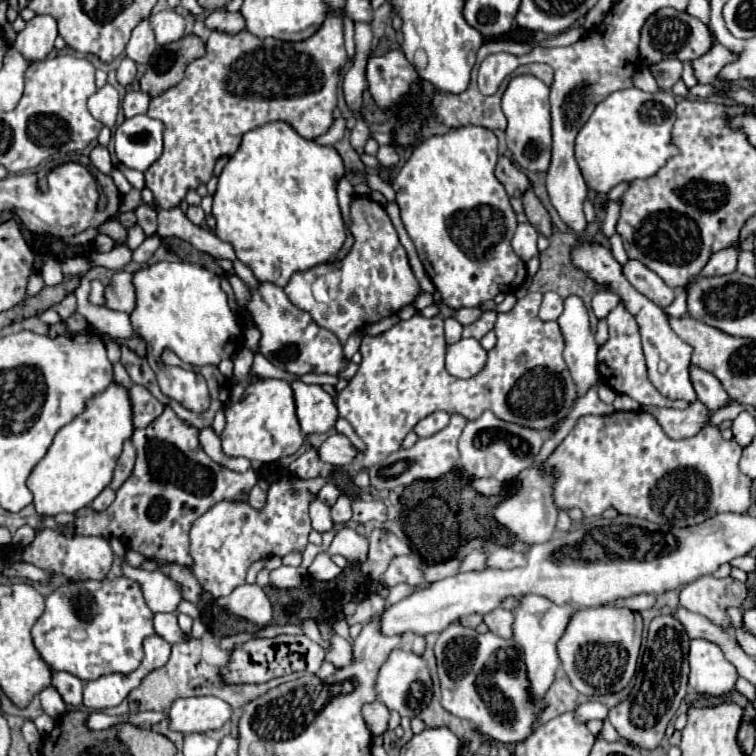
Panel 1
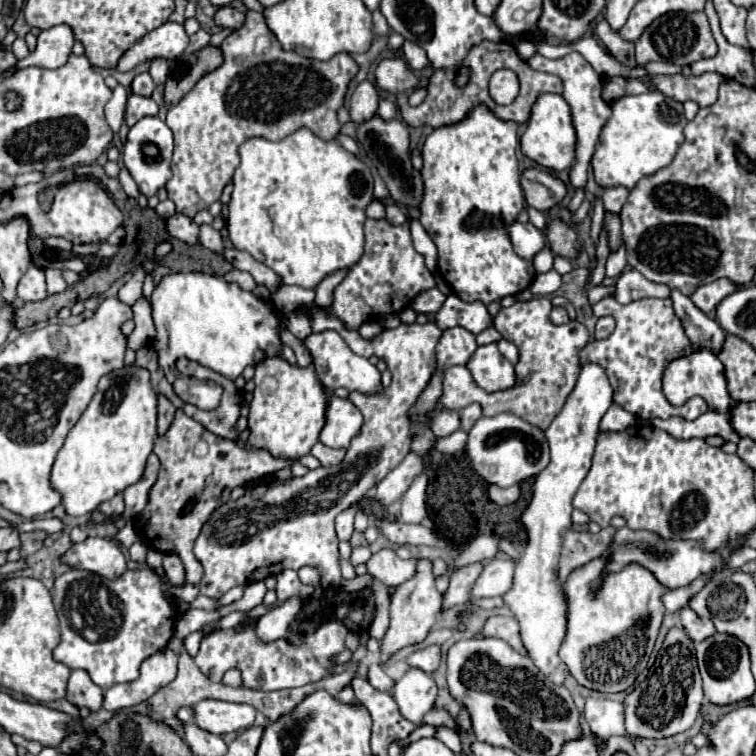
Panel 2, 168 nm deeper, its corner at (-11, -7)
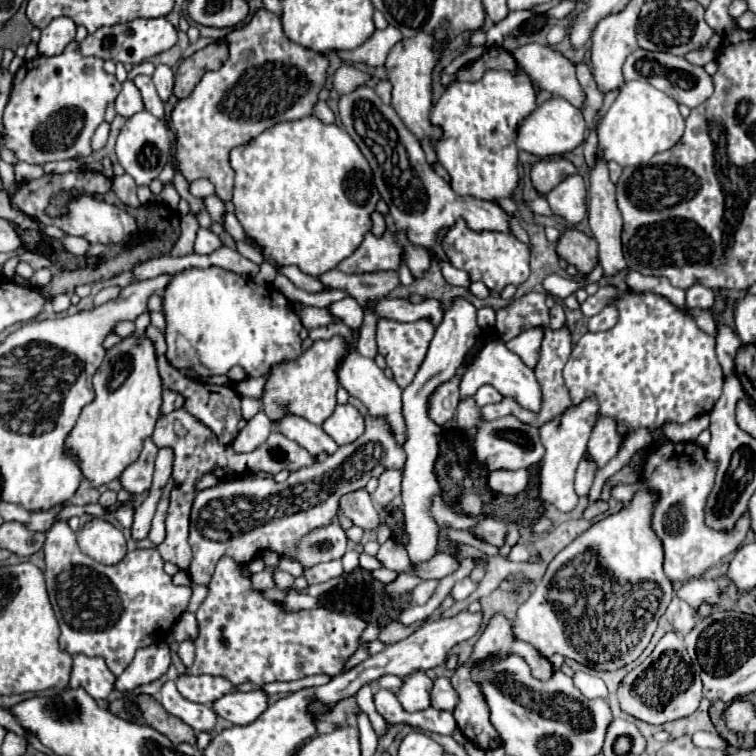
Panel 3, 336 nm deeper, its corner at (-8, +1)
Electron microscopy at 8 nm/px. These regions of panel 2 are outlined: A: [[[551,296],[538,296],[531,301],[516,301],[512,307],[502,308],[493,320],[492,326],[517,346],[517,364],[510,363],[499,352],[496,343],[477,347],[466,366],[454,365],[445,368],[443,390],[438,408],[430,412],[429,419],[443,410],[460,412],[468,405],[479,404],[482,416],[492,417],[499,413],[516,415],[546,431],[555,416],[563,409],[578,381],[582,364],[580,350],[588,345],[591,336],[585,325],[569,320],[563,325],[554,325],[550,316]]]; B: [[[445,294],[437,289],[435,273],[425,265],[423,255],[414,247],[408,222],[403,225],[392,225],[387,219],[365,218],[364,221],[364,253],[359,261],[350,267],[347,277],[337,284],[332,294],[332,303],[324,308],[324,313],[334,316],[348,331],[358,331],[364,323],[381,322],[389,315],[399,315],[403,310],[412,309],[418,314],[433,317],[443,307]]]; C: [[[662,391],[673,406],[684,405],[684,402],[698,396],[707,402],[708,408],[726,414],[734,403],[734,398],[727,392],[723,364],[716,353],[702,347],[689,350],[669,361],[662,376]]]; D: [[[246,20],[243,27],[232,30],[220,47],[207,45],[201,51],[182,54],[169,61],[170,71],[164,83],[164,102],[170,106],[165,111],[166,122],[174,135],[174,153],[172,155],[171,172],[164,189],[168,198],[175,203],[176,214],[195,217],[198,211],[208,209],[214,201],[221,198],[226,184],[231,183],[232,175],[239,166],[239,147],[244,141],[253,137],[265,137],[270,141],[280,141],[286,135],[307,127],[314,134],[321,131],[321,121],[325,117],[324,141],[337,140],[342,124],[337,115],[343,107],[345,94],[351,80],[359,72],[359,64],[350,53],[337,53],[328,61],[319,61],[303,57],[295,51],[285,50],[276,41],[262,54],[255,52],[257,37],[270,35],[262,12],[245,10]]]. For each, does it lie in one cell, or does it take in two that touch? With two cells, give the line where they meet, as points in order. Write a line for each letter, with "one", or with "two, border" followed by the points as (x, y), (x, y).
A: two, border (514, 364), (513, 384), (510, 387), (492, 392), (481, 388), (473, 380), (466, 366)
B: two, border (436, 286), (423, 290), (410, 303), (410, 308)
C: one
D: two, border (220, 47), (223, 57), (222, 63), (207, 72), (177, 102), (170, 106)

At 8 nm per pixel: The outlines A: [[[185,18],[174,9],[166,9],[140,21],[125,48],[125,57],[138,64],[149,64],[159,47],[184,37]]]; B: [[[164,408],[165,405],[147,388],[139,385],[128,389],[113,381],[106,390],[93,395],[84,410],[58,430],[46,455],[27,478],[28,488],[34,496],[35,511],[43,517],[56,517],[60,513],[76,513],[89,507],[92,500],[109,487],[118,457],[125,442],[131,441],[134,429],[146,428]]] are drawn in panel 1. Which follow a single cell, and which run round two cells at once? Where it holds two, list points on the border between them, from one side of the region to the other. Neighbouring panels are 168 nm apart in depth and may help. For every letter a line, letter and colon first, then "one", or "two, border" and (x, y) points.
A: two, border (149, 18), (155, 44), (158, 47)
B: two, border (129, 389), (132, 424), (135, 428)

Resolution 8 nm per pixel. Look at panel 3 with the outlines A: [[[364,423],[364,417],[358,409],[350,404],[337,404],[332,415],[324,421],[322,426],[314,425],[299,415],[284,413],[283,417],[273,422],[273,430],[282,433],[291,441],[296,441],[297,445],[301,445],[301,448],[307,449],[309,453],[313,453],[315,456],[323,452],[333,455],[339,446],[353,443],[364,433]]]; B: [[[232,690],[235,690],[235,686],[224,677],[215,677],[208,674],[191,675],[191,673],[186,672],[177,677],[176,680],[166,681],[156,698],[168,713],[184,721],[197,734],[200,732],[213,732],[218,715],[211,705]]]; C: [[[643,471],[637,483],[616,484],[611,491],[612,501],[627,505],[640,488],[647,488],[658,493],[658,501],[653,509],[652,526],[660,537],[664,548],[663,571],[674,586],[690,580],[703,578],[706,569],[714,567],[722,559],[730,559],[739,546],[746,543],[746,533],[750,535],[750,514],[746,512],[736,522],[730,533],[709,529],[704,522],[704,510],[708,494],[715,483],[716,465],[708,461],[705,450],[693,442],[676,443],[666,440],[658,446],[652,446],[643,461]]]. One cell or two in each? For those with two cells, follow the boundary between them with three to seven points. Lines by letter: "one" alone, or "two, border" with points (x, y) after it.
A: two, border (320, 426), (329, 435), (339, 445)
B: two, border (175, 680), (177, 690), (186, 698), (210, 706)
C: one

